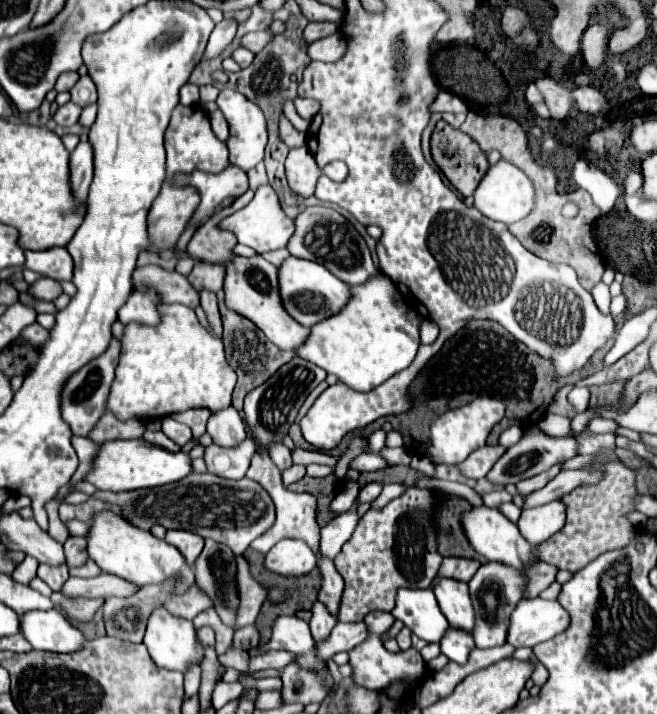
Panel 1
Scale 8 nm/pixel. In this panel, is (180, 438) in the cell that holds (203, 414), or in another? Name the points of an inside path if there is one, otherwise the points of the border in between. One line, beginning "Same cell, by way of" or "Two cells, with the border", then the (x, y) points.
Two cells, with the border (171, 415), (176, 421), (186, 424), (191, 429), (192, 438)

